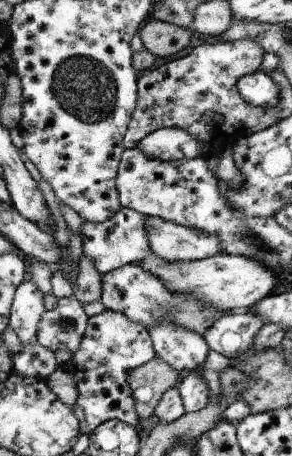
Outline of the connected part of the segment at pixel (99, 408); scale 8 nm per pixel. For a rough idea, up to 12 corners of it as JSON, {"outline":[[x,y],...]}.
{"outline":[[105,309],[72,370],[82,434],[139,429],[129,374],[156,353],[147,328]]}

